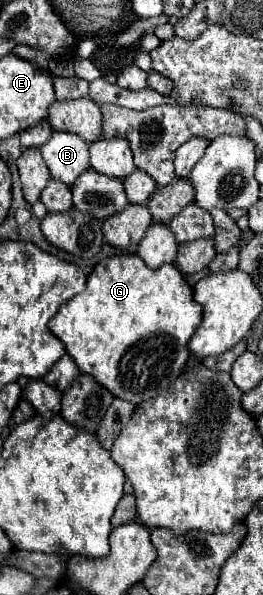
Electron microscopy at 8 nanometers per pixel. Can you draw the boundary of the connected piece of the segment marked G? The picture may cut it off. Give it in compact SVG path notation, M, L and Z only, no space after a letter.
M121 253L121 255L113 255L113 257L103 259L103 261L93 269L93 273L91 273L89 279L87 279L85 291L83 291L81 295L73 297L71 301L67 301L67 303L57 311L57 315L49 321L49 329L65 343L67 353L73 357L73 361L77 363L77 367L79 367L81 371L87 371L89 375L95 375L95 379L99 379L99 383L103 383L103 387L107 387L115 397L127 399L127 401L131 401L133 405L139 405L139 403L143 403L143 401L153 399L159 391L165 391L165 387L169 387L169 385L173 383L173 379L177 379L179 373L185 369L187 359L191 357L191 351L187 349L187 343L189 343L191 335L195 333L195 329L199 327L201 315L203 315L203 307L193 299L193 289L191 289L191 285L185 281L183 273L181 273L175 265L161 265L161 267L157 267L157 269L151 269L151 267L145 265L145 261L143 261L139 255Z

